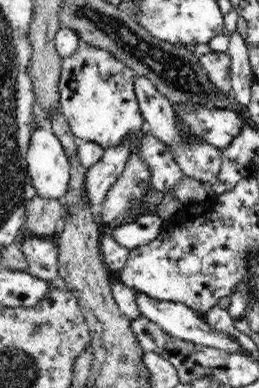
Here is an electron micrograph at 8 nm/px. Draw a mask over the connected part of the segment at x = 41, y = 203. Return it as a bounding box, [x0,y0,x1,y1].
[22,195,63,238]

